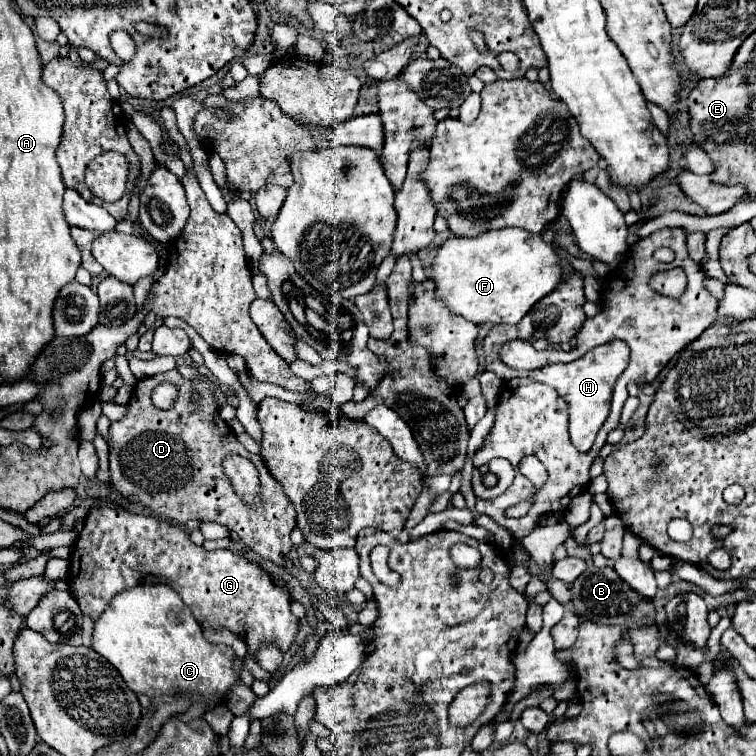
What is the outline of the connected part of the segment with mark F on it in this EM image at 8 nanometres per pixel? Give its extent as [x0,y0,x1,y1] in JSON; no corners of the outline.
[431,227,561,325]

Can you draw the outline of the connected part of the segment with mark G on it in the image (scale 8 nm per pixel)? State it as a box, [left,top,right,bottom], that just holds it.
[69,507,299,655]

